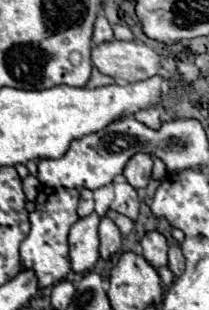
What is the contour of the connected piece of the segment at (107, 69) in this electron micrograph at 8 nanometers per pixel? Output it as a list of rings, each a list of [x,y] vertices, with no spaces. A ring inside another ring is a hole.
[[[104,42],[92,50],[94,66],[114,80],[140,82],[148,80],[160,70],[160,56],[144,42]]]

